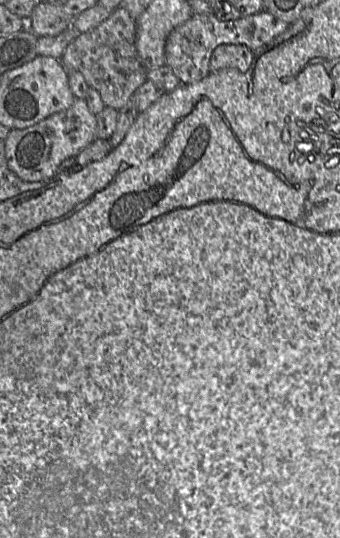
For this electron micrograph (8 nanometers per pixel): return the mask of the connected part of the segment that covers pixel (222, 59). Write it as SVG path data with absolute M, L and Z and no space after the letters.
M222 44L217 46L210 58L210 72L234 68L241 72L252 64L254 52L241 44Z

